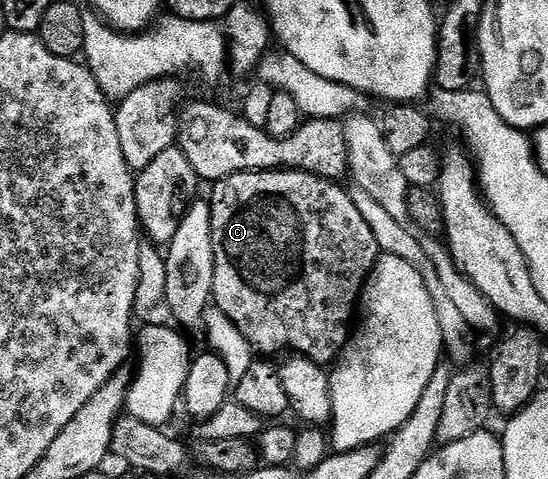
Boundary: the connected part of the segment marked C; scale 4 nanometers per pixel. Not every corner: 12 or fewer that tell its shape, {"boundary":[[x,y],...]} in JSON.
{"boundary":[[335,180],[211,186],[212,301],[331,366],[378,239]]}

